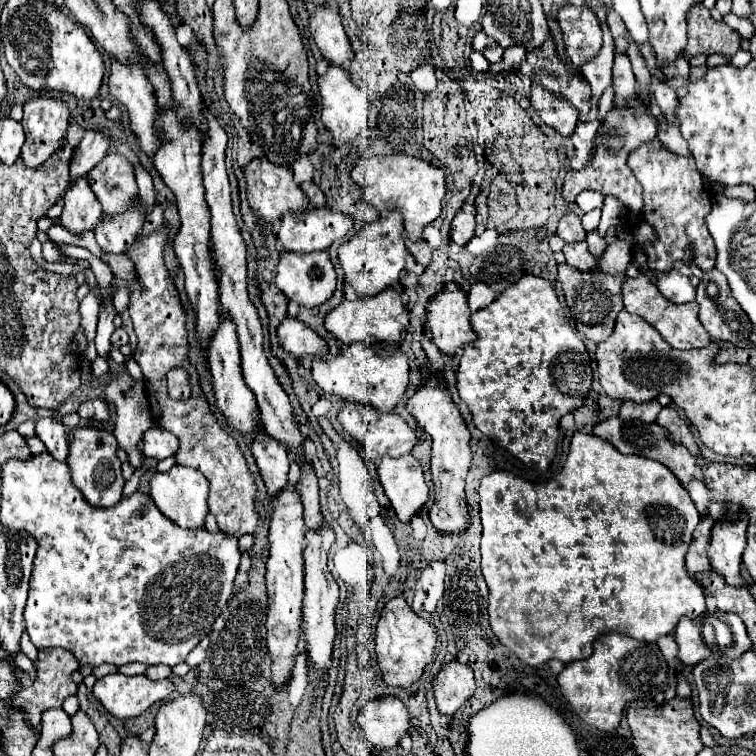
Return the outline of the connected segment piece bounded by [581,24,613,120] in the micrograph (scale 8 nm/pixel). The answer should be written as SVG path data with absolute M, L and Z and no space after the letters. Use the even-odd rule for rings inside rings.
M605 26L603 28L603 48L599 50L599 54L587 62L583 68L581 68L581 74L589 80L591 88L593 88L593 106L591 106L591 114L585 118L585 120L595 120L595 114L597 114L597 100L601 96L601 92L609 86L609 70L611 70L611 64L613 64L613 38L611 38L611 32Z

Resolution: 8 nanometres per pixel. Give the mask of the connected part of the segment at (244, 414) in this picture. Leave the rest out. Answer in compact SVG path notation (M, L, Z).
M221 312L219 326L215 334L209 340L207 348L207 358L209 358L209 370L213 374L213 388L215 388L215 398L217 398L217 408L227 416L229 424L239 430L247 440L251 440L253 430L259 426L259 408L255 394L245 386L243 374L241 374L241 356L239 356L239 342L237 342L237 330L233 326L233 318L225 312Z

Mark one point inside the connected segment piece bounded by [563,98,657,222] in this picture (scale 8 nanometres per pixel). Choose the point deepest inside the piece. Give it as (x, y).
(620, 133)

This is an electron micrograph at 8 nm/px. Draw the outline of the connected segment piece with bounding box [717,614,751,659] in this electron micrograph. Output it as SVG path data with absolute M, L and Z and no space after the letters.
M717 614L717 616L721 616L721 620L727 622L733 632L733 644L728 647L728 658L739 658L739 654L743 654L745 650L751 648L745 624L741 622L741 618L737 618L737 614Z

